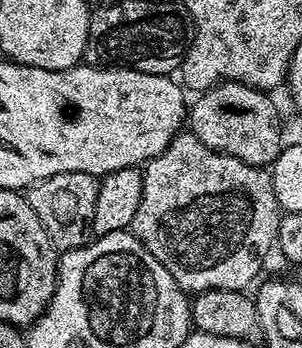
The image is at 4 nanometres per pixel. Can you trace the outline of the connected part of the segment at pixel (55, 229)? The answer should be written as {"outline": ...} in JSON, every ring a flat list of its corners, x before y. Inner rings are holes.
{"outline":[[62,172,44,179,43,182,37,182,27,191,30,208,34,208,38,220,42,220,42,228,50,236,57,251,73,250,89,241,99,187,100,183,95,174]]}

